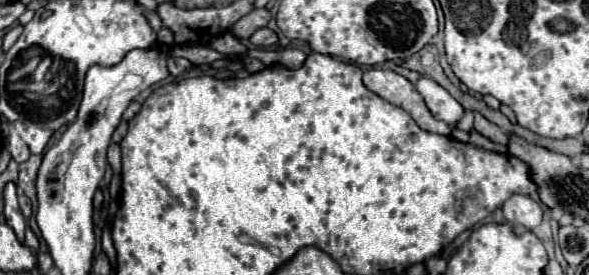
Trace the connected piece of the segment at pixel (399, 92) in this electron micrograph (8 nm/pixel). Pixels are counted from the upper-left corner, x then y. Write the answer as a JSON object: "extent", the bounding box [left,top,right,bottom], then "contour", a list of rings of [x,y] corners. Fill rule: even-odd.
{"extent":[362,70,452,136],"contour":[[[368,70],[362,78],[364,86],[384,98],[386,102],[404,108],[420,128],[434,132],[434,134],[444,134],[450,136],[452,128],[440,120],[436,120],[430,110],[426,108],[422,96],[414,88],[412,82],[408,82],[404,76],[392,72],[392,70]]]}

